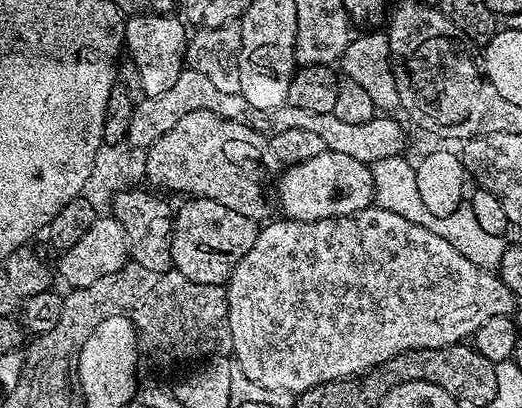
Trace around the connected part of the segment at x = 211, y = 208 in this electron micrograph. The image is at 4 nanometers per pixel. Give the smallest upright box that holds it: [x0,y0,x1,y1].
[172,197,258,286]

